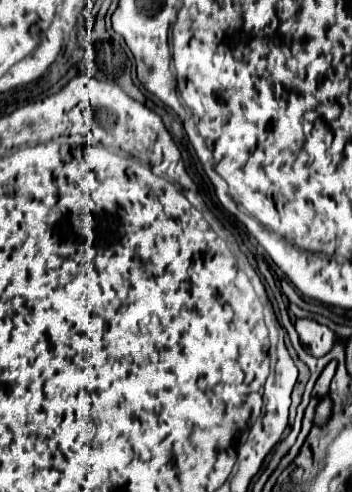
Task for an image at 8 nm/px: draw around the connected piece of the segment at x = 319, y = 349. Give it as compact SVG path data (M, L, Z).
M298 319L294 327L300 335L300 343L306 349L306 353L322 357L332 349L336 335L327 326L312 319Z

